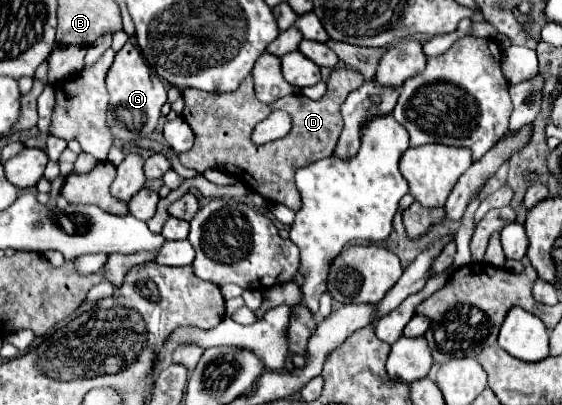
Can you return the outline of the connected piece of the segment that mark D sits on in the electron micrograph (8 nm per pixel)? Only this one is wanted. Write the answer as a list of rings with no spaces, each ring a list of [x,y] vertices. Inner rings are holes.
[[[335,69],[327,81],[327,93],[323,95],[323,99],[311,101],[305,95],[287,95],[283,99],[277,99],[275,103],[261,103],[255,97],[251,77],[243,79],[237,91],[223,93],[223,95],[199,91],[199,89],[185,89],[183,117],[195,133],[195,145],[179,159],[185,167],[195,169],[197,173],[203,173],[209,167],[221,169],[241,179],[241,183],[247,183],[253,191],[263,195],[267,201],[281,203],[297,211],[301,207],[301,197],[297,193],[295,179],[293,179],[295,171],[299,167],[305,167],[307,163],[333,155],[335,143],[343,129],[339,107],[353,89],[363,85],[363,81],[365,81],[363,75],[359,75],[359,71],[355,69]],[[277,109],[291,115],[291,121],[293,121],[291,133],[283,139],[277,139],[265,145],[255,145],[251,141],[253,127],[259,121],[263,121],[271,111],[277,111]]]

